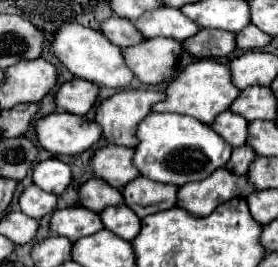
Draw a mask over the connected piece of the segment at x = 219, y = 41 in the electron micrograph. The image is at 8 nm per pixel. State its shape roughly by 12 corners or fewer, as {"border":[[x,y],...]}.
{"border":[[203,28],[183,46],[195,58],[223,58],[233,32]]}

